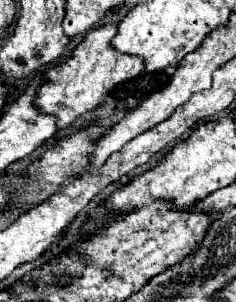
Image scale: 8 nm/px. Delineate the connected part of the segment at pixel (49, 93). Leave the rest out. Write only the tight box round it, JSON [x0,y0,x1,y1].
[36,23,144,129]

